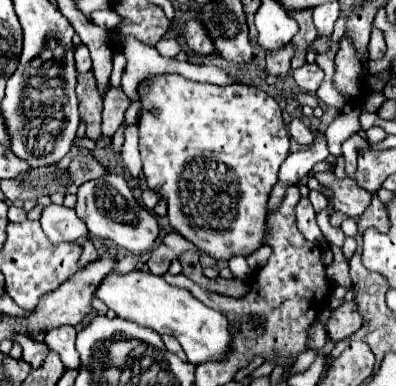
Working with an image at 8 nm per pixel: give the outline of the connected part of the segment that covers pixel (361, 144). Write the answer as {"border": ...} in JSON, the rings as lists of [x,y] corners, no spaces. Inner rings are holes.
{"border":[[[354,133],[352,137],[348,137],[344,143],[342,143],[342,153],[344,153],[344,159],[346,159],[346,173],[353,177],[356,172],[356,157],[360,151],[366,151],[370,147],[370,143],[360,137],[358,133]]]}

